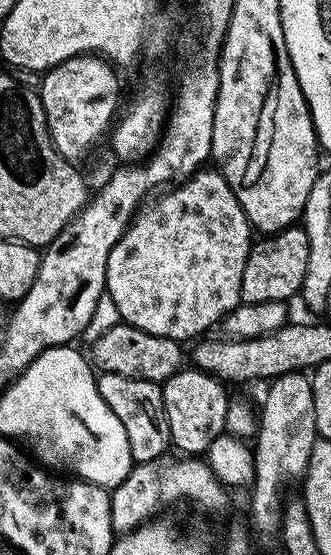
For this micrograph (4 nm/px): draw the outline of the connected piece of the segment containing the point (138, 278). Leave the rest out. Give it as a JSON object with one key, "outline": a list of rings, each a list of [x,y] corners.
{"outline":[[[213,167],[194,173],[188,181],[180,182],[158,197],[161,197],[158,201],[142,204],[119,243],[111,247],[105,292],[115,299],[124,324],[185,343],[188,337],[197,339],[208,334],[205,332],[212,325],[224,322],[225,316],[242,304],[241,284],[251,244],[251,226],[243,207],[239,207],[239,199],[235,199],[235,191],[231,191],[227,179]]]}

